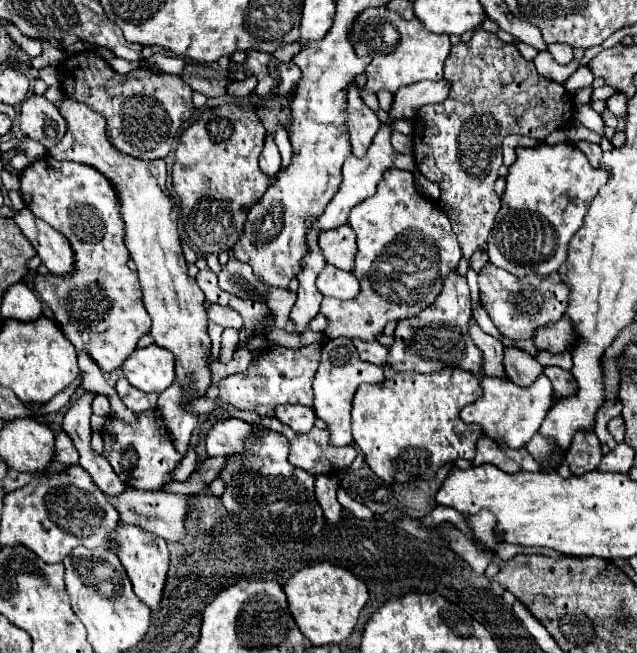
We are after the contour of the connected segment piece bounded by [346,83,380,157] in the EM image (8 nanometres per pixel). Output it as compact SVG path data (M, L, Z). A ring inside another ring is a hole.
M354 83L348 87L346 127L352 143L352 153L356 157L364 157L376 131L380 129L380 121L376 119L376 113L362 101L360 89Z

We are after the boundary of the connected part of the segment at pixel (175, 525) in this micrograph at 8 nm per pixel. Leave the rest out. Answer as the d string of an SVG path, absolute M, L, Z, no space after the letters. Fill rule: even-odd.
M126 487L126 491L116 499L108 497L108 501L116 507L122 521L128 525L138 525L144 531L150 531L166 541L180 541L188 535L186 521L188 521L188 507L194 495L178 495L178 493L166 493L166 491L138 491L132 487Z

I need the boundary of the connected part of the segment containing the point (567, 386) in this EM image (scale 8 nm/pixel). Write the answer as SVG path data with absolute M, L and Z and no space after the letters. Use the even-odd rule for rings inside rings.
M546 367L544 375L552 381L554 391L558 395L564 397L564 395L572 395L576 391L576 381L574 381L574 377L572 377L570 371L564 371L560 367Z

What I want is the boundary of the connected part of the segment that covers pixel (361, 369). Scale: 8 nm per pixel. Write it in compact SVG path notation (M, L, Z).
M332 339L326 341L322 347L322 361L318 367L318 373L314 377L314 411L316 417L328 423L330 431L330 443L332 445L350 445L352 433L350 433L350 409L352 409L352 397L356 389L362 383L380 383L384 381L382 367L376 367L374 363L362 361L360 355L356 355L356 347L352 347L350 339Z

